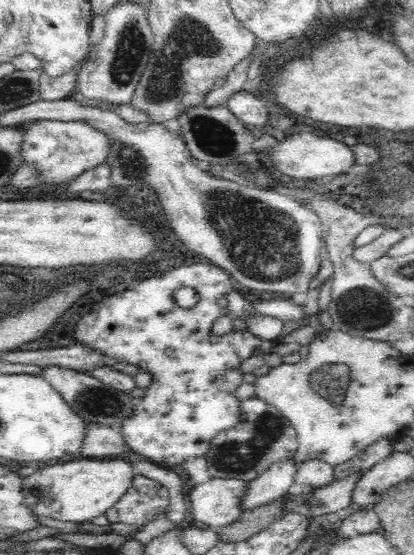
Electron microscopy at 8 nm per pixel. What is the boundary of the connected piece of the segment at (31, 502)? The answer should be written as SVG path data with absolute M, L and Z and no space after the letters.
M122 457L98 459L78 458L48 465L38 473L23 477L22 493L24 504L38 517L52 518L79 525L103 515L122 493L130 487L132 466Z

